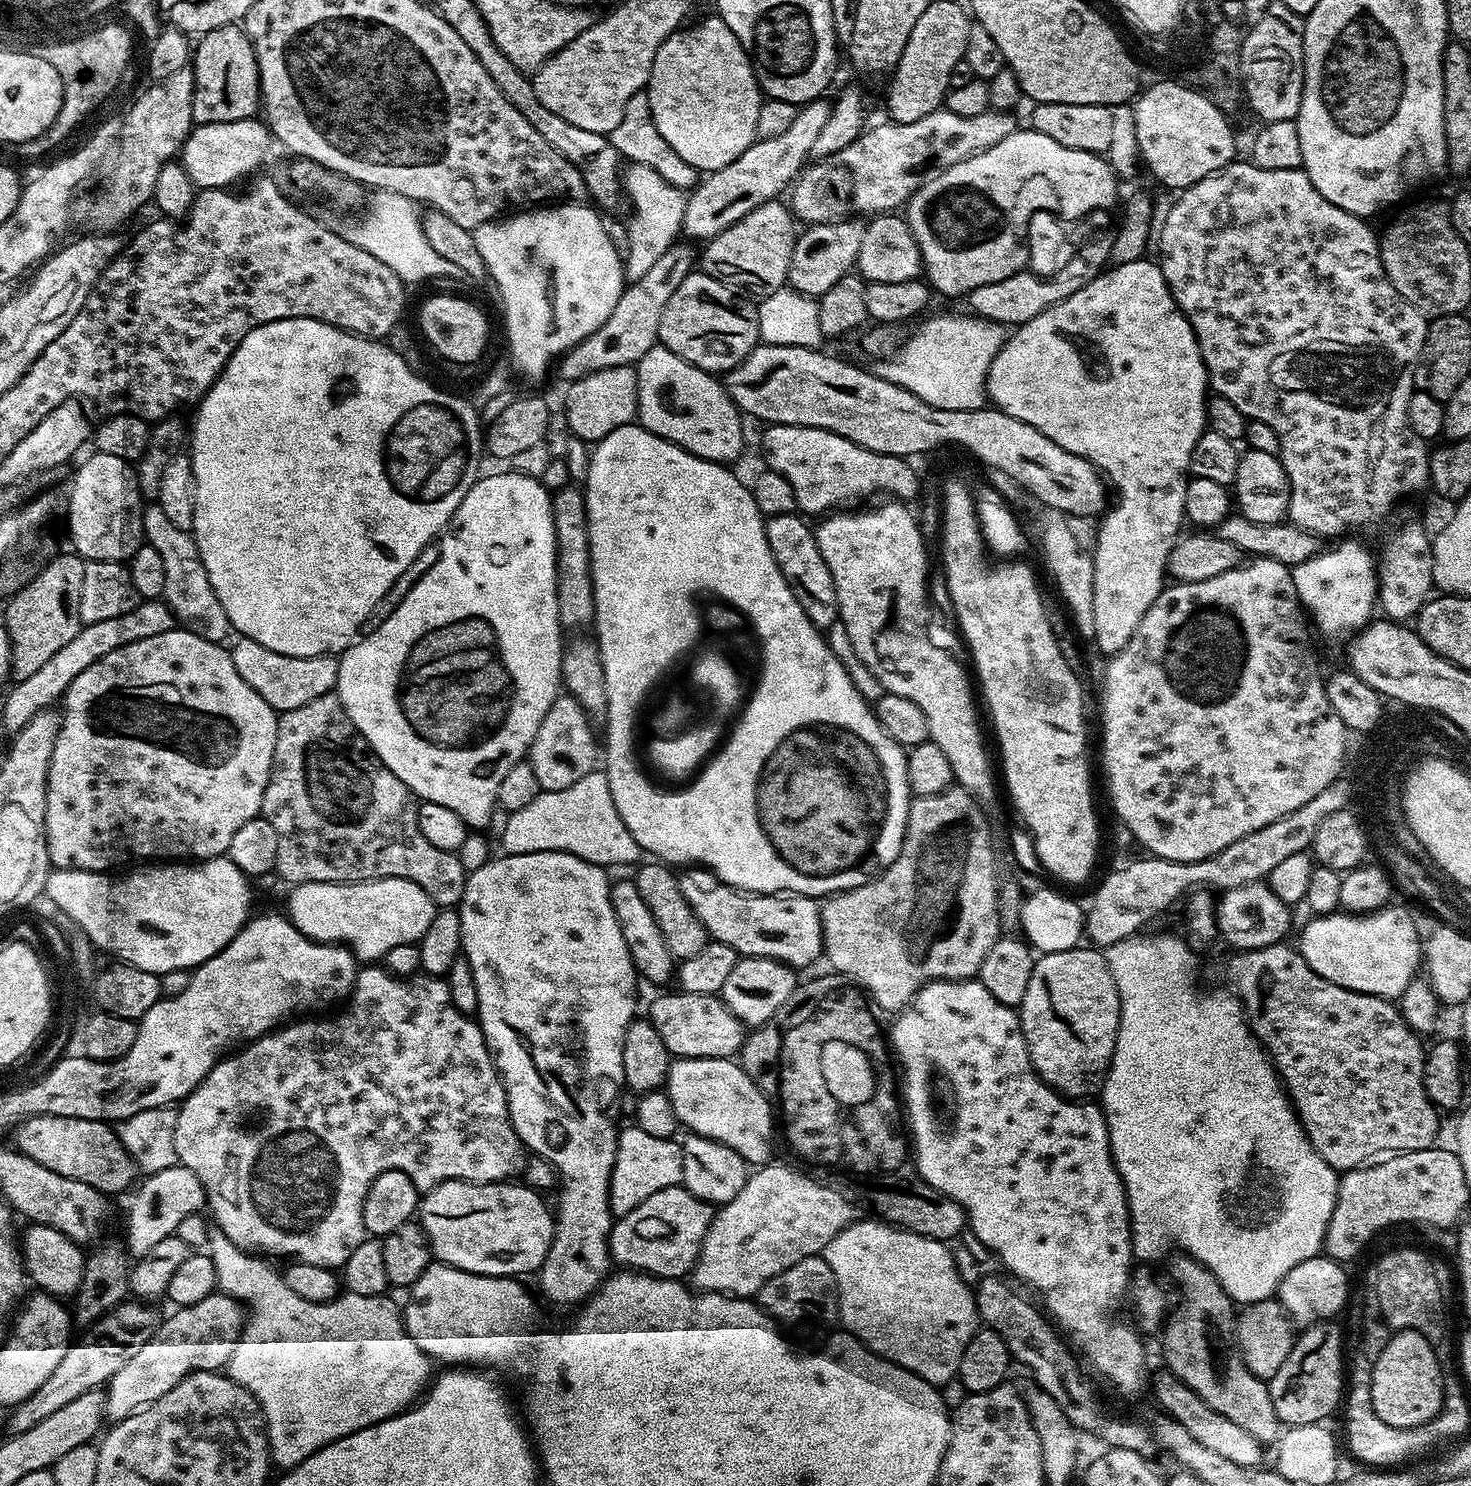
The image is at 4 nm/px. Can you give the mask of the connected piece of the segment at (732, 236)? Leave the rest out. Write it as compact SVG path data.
M779 199L767 200L762 206L750 210L746 218L734 222L734 226L722 230L722 234L707 241L703 245L704 256L702 252L702 270L705 274L733 290L756 298L769 296L785 287L798 235L798 220L787 203L780 203Z

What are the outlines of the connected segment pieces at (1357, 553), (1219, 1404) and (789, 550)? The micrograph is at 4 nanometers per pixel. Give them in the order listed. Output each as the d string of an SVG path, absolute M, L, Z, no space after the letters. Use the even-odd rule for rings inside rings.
M1341 539L1333 548L1325 547L1311 556L1305 564L1292 568L1296 596L1306 609L1311 623L1320 627L1324 636L1345 640L1360 631L1373 619L1377 611L1377 561L1356 540Z
M1176 1254L1172 1260L1172 1280L1184 1297L1173 1312L1171 1309L1167 1313L1162 1325L1167 1371L1183 1380L1184 1385L1192 1388L1215 1412L1239 1428L1248 1424L1248 1428L1252 1428L1252 1435L1264 1432L1264 1436L1275 1441L1282 1425L1274 1410L1274 1402L1270 1402L1267 1383L1259 1380L1244 1365L1234 1343L1234 1301L1220 1285L1216 1275L1193 1256Z
M800 514L769 516L764 525L764 533L770 546L770 554L792 585L792 593L798 598L806 618L810 618L816 628L827 630L840 615L838 594L834 590L834 578L822 558L822 550L818 550L816 533L810 524L808 528L807 523L809 521Z

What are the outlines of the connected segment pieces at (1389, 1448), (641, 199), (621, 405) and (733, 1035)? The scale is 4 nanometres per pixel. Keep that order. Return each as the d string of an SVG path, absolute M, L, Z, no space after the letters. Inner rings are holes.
M1357 1355L1357 1360L1350 1364L1350 1375L1346 1380L1346 1399L1342 1404L1342 1413L1344 1412L1344 1440L1348 1443L1348 1452L1356 1460L1361 1460L1361 1465L1375 1466L1377 1469L1384 1470L1389 1466L1404 1466L1415 1458L1419 1452L1431 1453L1435 1449L1432 1442L1432 1436L1424 1436L1423 1428L1415 1430L1411 1428L1395 1428L1386 1422L1382 1422L1382 1418L1378 1418L1378 1410L1374 1410L1374 1402L1372 1401L1372 1366L1373 1361L1367 1359L1363 1355Z
M629 163L623 169L622 192L626 197L627 203L628 200L632 203L632 217L627 217L626 220L628 237L630 238L630 254L622 257L622 263L624 265L625 277L629 281L633 281L645 276L653 268L654 262L658 262L658 258L662 258L662 254L666 254L666 250L670 250L670 246L677 243L684 227L684 215L688 205L688 196L685 189L678 186L670 186L670 182L666 182L666 178L662 178L662 174L658 174L656 170L650 170L650 166L633 163Z
M614 366L610 370L598 370L594 374L586 374L586 378L571 381L567 385L568 393L564 396L564 420L568 423L568 432L585 442L595 442L606 438L614 430L633 423L636 420L638 406L638 378L632 366Z
M679 990L656 996L646 1019L653 1024L672 1058L732 1058L746 1039L746 1025L724 1005L719 995L686 994Z

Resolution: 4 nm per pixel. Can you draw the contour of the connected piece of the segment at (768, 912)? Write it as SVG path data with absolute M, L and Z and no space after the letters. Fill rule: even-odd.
M696 866L679 877L680 889L694 914L704 923L712 940L730 946L741 957L761 956L779 960L793 970L808 968L824 950L820 904L810 896L741 892L729 884L712 882L705 869Z

